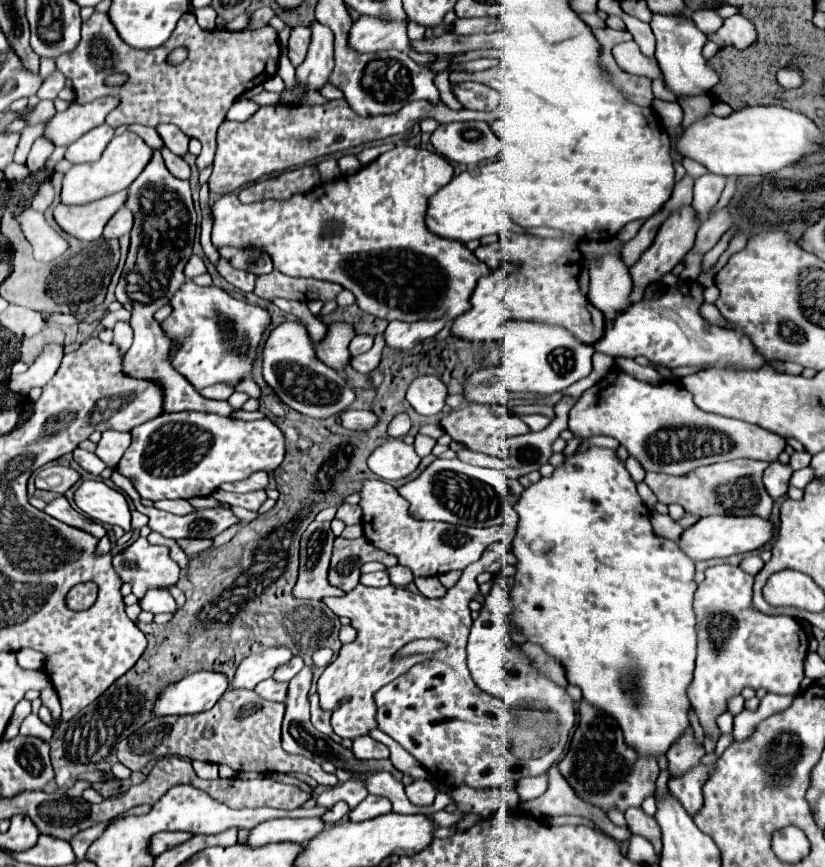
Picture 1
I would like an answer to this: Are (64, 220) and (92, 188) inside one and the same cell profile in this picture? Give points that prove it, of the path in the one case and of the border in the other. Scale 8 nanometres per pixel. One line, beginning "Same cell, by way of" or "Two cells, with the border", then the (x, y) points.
Two cells, with the border (60, 202), (70, 206), (86, 205), (97, 202), (99, 199), (104, 199), (109, 195), (117, 194), (119, 191), (126, 190)

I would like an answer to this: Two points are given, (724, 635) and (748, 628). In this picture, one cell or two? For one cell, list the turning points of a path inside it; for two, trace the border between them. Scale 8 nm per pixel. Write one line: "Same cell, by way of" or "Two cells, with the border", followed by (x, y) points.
Same cell, by way of (745, 629)

